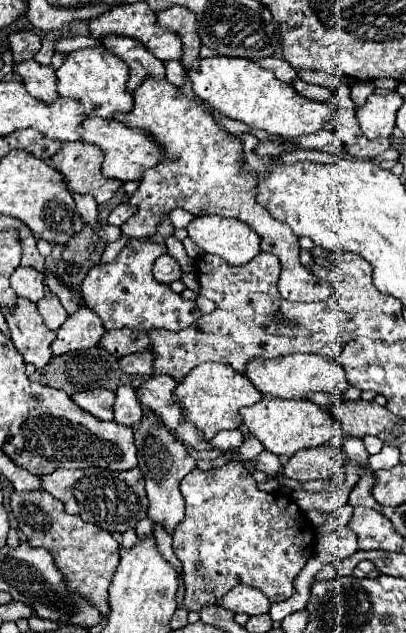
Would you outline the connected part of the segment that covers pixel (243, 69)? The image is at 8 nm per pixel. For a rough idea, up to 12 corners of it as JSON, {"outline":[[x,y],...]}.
{"outline":[[201,58],[193,92],[283,138],[321,130],[335,104],[299,96],[245,58]]}

